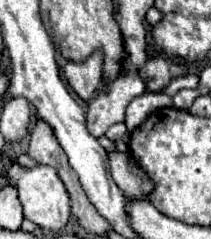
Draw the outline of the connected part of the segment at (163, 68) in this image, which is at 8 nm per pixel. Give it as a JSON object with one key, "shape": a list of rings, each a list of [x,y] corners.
{"shape":[[[158,55],[154,59],[148,59],[148,75],[152,75],[152,83],[148,83],[148,93],[156,93],[166,87],[174,77],[186,75],[186,67]]]}

